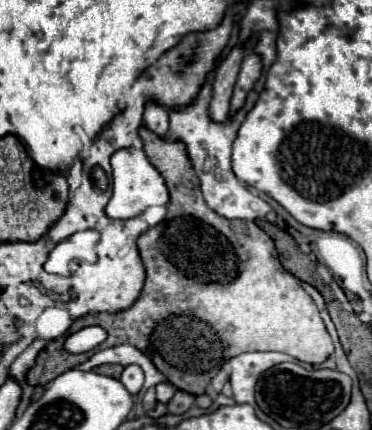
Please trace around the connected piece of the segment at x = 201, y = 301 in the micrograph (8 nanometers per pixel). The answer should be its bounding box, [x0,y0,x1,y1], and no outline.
[28,126,334,394]

